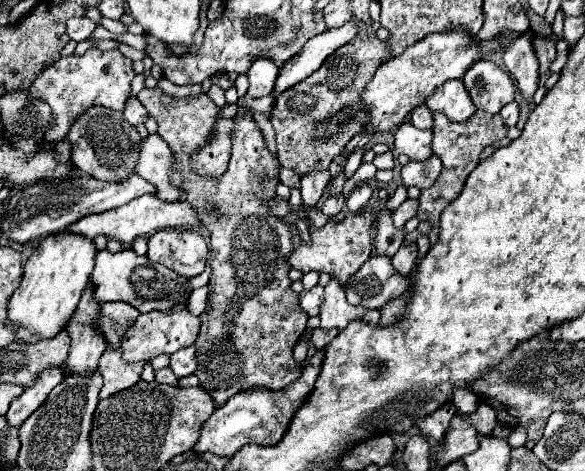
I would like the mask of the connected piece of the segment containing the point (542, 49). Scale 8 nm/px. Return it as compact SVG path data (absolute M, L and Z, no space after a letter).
M534 36L534 50L536 50L538 62L540 62L540 74L546 74L548 72L548 66L556 58L556 44L550 38Z

